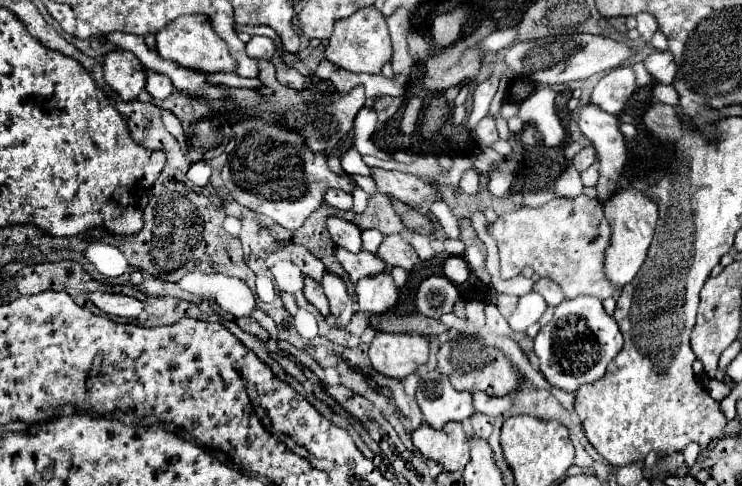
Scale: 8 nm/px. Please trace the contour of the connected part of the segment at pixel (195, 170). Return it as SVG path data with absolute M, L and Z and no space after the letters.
M196 162L190 170L188 170L188 180L198 184L198 186L206 186L210 182L210 176L212 176L212 168L204 162Z

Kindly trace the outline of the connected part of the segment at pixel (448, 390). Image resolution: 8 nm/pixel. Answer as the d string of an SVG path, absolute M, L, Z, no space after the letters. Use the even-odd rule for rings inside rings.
M438 370L422 372L416 388L416 402L424 414L424 422L436 430L444 428L446 422L460 422L474 414L472 394L454 390L450 380L438 374Z

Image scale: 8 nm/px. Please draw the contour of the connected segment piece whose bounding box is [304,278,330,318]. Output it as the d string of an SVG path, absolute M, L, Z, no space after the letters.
M306 278L306 282L304 282L304 296L306 296L306 300L308 300L310 304L314 304L314 306L318 308L318 312L320 312L324 318L330 316L330 306L328 306L326 294L324 294L322 286L320 286L316 280Z

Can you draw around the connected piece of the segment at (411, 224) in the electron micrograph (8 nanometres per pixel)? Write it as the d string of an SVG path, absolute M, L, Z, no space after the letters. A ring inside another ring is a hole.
M392 200L392 204L394 204L396 214L402 218L404 226L408 230L420 232L420 234L432 234L432 222L430 222L430 218L426 214L418 212L416 208L412 208L412 206L408 206L408 204L400 202L400 200Z

